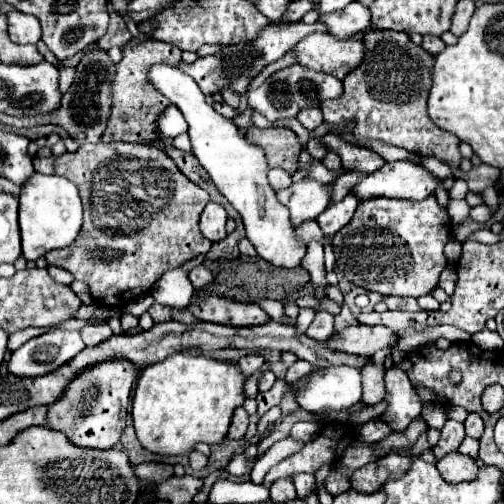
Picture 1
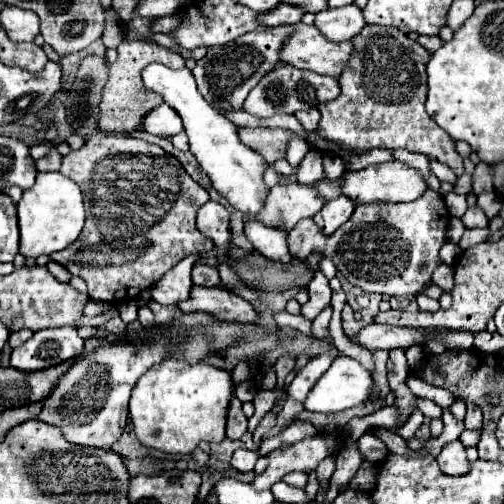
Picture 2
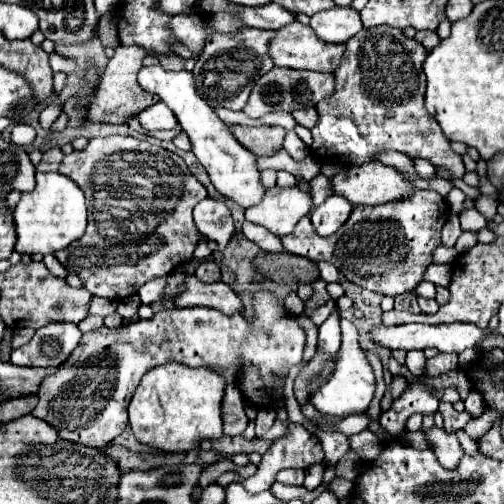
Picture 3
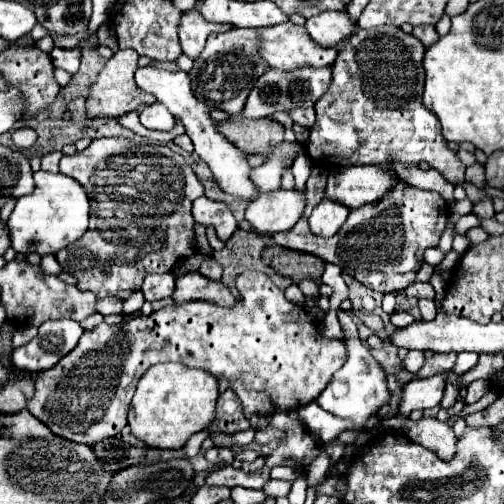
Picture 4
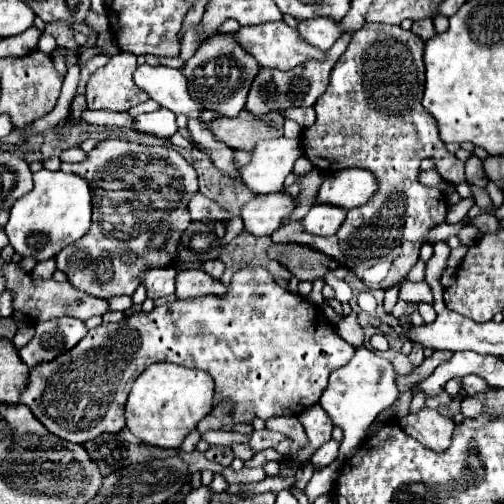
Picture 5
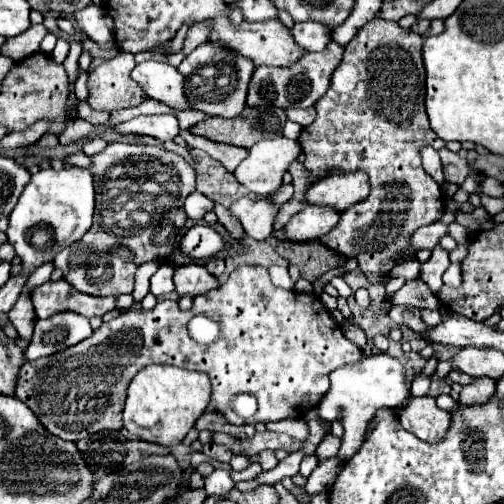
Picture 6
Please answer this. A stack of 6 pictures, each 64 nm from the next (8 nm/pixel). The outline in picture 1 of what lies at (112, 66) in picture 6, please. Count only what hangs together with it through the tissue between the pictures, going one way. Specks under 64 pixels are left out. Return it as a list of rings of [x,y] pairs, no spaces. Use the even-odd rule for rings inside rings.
[[[144,40],[136,46],[122,46],[124,58],[116,64],[116,76],[112,80],[112,114],[108,118],[102,140],[128,140],[128,142],[152,142],[156,138],[156,118],[170,104],[156,88],[150,86],[146,74],[152,64],[170,64],[178,66],[182,60],[182,50],[160,42]]]

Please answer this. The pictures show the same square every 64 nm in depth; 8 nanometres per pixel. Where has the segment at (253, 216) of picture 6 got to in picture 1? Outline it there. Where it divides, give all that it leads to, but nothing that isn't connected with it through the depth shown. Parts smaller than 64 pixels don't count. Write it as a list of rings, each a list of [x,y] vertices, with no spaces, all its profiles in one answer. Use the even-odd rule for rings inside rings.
[[[298,180],[284,190],[276,190],[280,204],[288,206],[292,226],[298,226],[304,220],[314,220],[320,212],[326,210],[330,202],[330,184],[316,180]]]

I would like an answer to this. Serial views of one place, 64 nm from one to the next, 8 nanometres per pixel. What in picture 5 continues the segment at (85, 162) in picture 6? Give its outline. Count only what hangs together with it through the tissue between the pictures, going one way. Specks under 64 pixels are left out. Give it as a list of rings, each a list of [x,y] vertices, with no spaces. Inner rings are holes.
[[[79,147],[69,148],[62,152],[60,159],[62,162],[80,163],[86,160],[87,154]]]

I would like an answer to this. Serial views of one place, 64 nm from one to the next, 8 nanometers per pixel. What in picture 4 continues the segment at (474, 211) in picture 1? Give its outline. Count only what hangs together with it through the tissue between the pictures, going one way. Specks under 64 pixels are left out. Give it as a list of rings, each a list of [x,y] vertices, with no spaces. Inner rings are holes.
[[[466,214],[454,224],[454,234],[464,234],[466,230],[470,230],[474,226],[480,226],[480,220],[474,214]]]

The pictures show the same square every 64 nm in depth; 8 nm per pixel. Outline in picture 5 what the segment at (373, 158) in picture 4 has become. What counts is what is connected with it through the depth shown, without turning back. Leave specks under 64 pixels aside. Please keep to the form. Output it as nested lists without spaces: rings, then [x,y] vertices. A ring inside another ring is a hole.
[[[364,24],[352,36],[346,52],[332,70],[328,90],[314,104],[316,122],[302,132],[302,148],[304,156],[320,172],[344,168],[370,170],[378,182],[378,190],[364,206],[348,210],[344,224],[332,236],[306,234],[294,222],[278,228],[270,236],[272,242],[310,244],[342,266],[350,266],[370,288],[390,288],[406,280],[408,270],[418,260],[428,230],[442,224],[448,212],[442,192],[420,182],[420,162],[432,156],[446,182],[464,182],[464,162],[446,150],[434,118],[422,106],[422,54],[424,40],[400,26]]]

